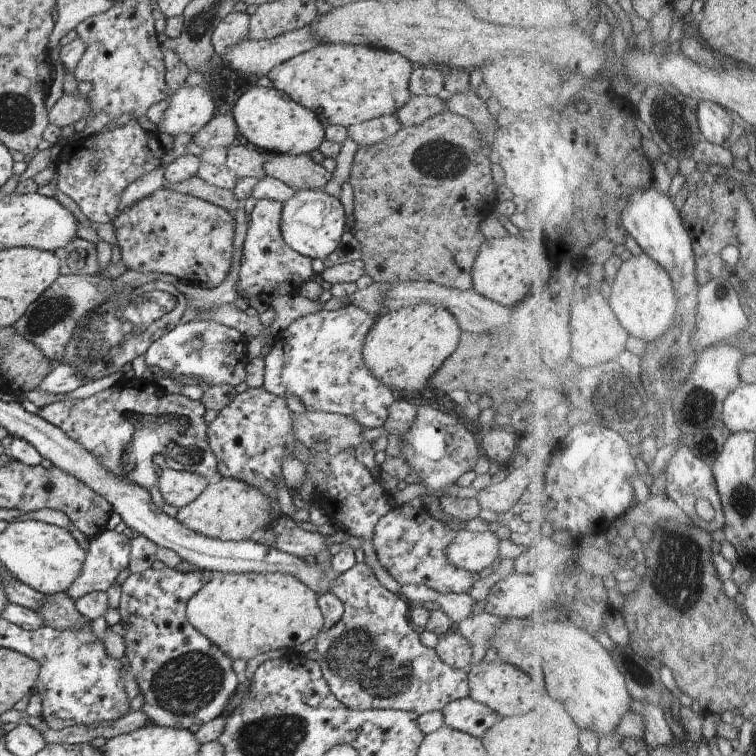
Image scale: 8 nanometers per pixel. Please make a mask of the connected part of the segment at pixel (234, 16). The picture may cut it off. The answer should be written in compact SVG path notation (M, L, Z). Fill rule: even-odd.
M232 12L219 20L211 36L218 56L224 57L226 50L249 36L250 17L246 12Z

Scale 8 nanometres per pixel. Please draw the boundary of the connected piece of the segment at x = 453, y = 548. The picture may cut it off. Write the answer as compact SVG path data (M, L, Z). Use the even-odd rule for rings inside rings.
M461 528L458 536L450 542L446 556L454 566L478 573L496 563L501 556L514 555L504 543L502 532L468 531Z

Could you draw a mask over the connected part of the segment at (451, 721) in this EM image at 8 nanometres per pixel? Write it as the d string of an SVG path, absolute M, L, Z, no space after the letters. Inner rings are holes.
M469 696L446 704L442 714L444 725L479 739L484 738L484 734L503 719L498 712L494 712L486 704L472 700Z

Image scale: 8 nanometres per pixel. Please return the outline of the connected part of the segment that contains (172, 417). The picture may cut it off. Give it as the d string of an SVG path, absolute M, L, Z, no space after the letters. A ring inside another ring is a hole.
M127 376L110 388L83 399L66 399L44 405L39 415L58 426L68 438L74 439L80 446L90 450L102 466L106 466L112 476L130 478L146 489L157 486L163 470L172 469L200 474L209 482L218 478L218 464L214 454L208 448L207 428L204 414L206 406L201 400L192 400L182 394L172 394L165 391L154 380L140 380Z

